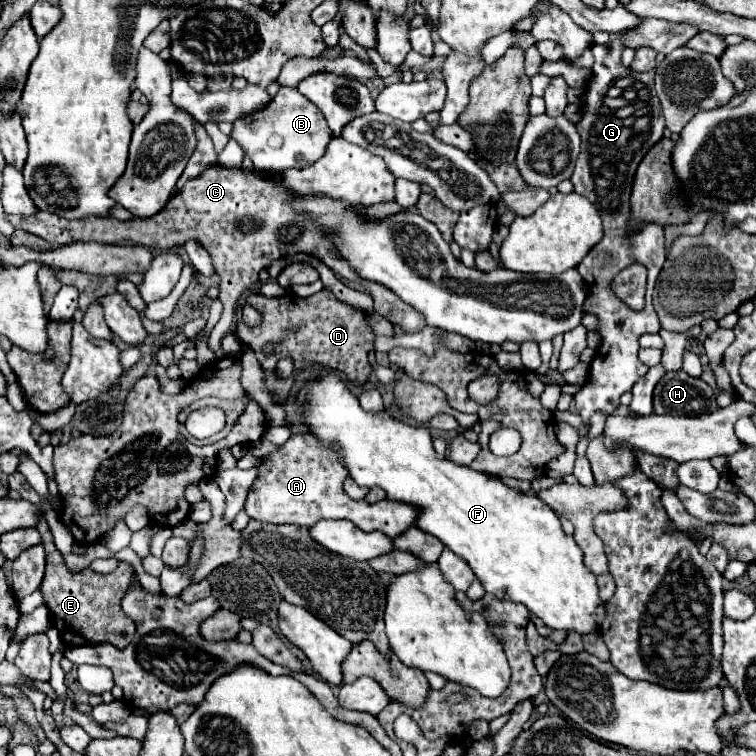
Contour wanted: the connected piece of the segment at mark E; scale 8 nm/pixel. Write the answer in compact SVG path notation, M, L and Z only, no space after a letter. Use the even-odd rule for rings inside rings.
M42 517L42 523L36 527L42 535L42 545L46 549L46 575L40 585L40 591L44 595L44 603L50 609L52 625L58 629L60 639L68 647L86 647L86 645L100 645L110 643L118 649L124 649L134 633L136 625L134 621L122 611L120 601L122 595L126 595L126 587L132 579L132 565L126 561L120 561L118 567L112 573L94 573L92 569L84 569L80 573L70 573L62 561L60 551L56 549L52 541L52 533L48 529L46 519Z

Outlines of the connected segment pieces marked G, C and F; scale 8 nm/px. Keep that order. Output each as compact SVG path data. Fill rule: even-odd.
M642 19L642 27L636 27L634 31L626 31L626 35L618 35L618 39L606 43L606 45L594 45L592 53L594 53L594 65L592 65L592 77L586 85L586 99L582 105L582 119L576 125L578 133L582 137L582 151L576 159L576 167L574 173L570 177L574 191L586 199L590 199L590 203L596 205L602 223L604 223L604 239L590 251L590 255L586 255L586 259L578 265L578 273L582 275L582 279L586 281L586 289L588 289L588 297L584 301L584 313L592 313L598 317L598 335L602 337L600 347L596 349L596 355L590 363L590 379L588 383L582 387L580 393L576 393L574 403L576 409L580 413L580 417L590 423L590 417L594 411L604 411L606 415L612 415L612 411L618 407L620 403L620 395L630 391L634 387L634 383L646 375L648 367L638 359L638 339L644 333L658 333L660 331L660 323L658 323L658 315L652 307L652 291L654 291L654 283L658 273L662 271L664 259L666 259L666 247L664 247L664 229L660 225L642 225L642 231L634 237L626 235L626 223L630 217L630 191L632 191L632 181L634 181L634 173L636 167L640 165L640 161L644 159L644 155L662 139L664 133L664 115L662 115L662 107L658 101L658 95L654 91L654 71L646 71L646 73L636 73L628 67L622 65L620 55L624 47L638 49L638 47L650 47L657 52L665 55L671 53L676 47L685 46L694 35L696 35L696 27L688 25L688 23L670 23L666 19ZM642 261L646 265L648 271L646 284L646 307L644 311L630 311L610 289L610 281L612 277L622 271L624 267L628 267L630 263Z
M220 165L208 167L202 175L184 183L184 187L170 199L166 211L160 211L150 219L134 217L128 221L118 221L114 217L96 215L88 215L82 219L64 219L50 211L38 211L36 215L26 219L22 215L8 215L8 219L10 223L14 223L16 229L34 233L54 245L68 245L74 241L120 245L124 241L132 241L148 249L156 247L168 251L172 247L184 245L186 241L200 243L212 255L216 273L220 275L218 299L224 303L224 313L210 333L210 347L216 357L222 357L220 341L234 325L236 301L240 299L240 295L272 261L294 253L312 255L326 263L332 271L340 273L344 279L362 283L374 299L374 311L388 319L392 325L398 325L404 333L418 333L426 327L424 315L414 311L414 307L402 303L392 291L386 291L386 287L378 287L378 283L366 283L358 279L354 271L350 271L346 259L342 259L338 251L334 251L334 245L326 243L326 239L322 239L322 235L318 235L318 231L314 231L314 227L310 227L310 223L306 223L302 215L294 215L294 211L290 211L290 199L286 199L286 195L282 195L282 191L274 187L274 183L266 183L266 179L262 179L254 171L226 169Z
M336 373L308 383L300 391L296 403L306 413L306 423L322 445L340 445L338 457L342 459L342 463L346 463L350 477L358 485L382 487L388 499L418 505L420 517L416 525L422 531L438 537L448 549L468 561L488 593L496 595L498 599L510 599L514 603L526 605L528 611L540 617L550 629L588 635L600 627L602 619L606 617L606 609L598 595L596 575L586 569L582 561L582 549L570 535L562 531L558 515L554 515L550 507L546 507L538 497L524 495L516 489L506 487L496 475L452 465L450 459L440 461L436 457L432 437L426 427L412 427L404 421L394 419L388 411L382 411L378 415L366 413L360 407L360 401L348 391L346 381L342 381Z

